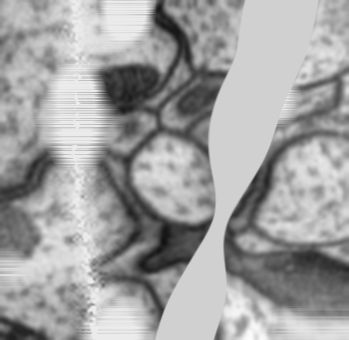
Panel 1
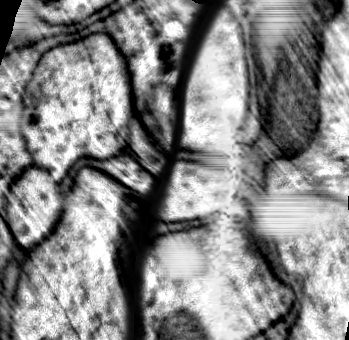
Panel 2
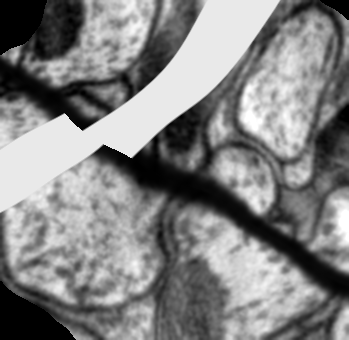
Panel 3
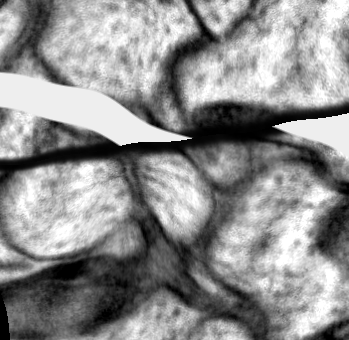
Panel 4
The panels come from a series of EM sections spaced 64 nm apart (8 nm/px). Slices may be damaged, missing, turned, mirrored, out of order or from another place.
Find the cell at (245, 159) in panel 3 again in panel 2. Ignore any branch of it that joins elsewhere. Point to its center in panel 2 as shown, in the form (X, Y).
(180, 188)

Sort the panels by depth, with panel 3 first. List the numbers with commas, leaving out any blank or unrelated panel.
3, 1, 4, 2

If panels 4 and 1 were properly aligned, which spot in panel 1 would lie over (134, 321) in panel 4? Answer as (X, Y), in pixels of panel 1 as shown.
(245, 299)

